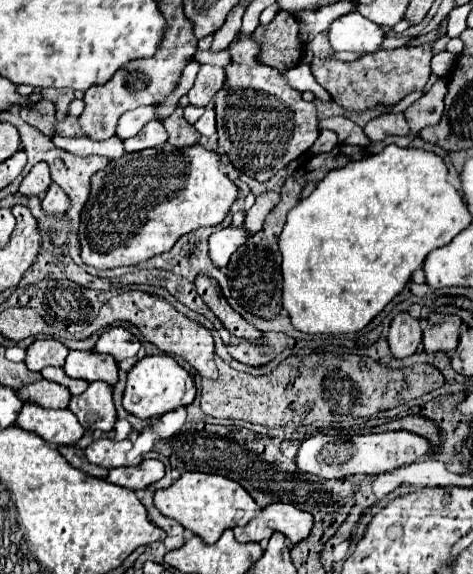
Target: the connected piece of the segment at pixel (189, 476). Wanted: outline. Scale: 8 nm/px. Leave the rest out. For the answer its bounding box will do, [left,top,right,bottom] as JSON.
[153,471,259,543]

